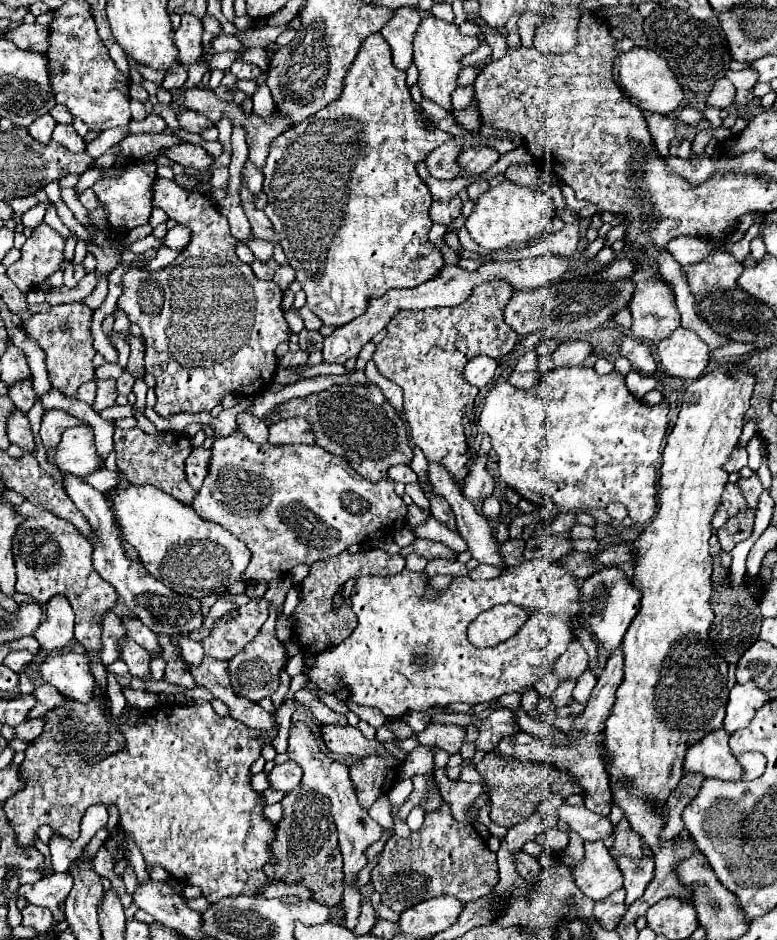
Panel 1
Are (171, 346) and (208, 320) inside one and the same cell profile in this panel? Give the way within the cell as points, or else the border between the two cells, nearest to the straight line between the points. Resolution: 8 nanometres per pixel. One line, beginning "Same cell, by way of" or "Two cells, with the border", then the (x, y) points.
Same cell, by way of (183, 321)

